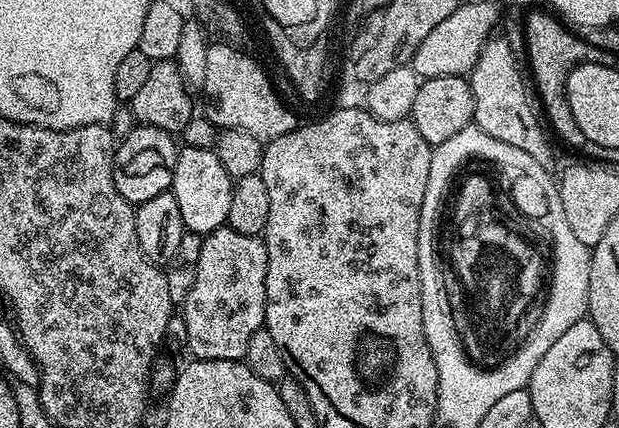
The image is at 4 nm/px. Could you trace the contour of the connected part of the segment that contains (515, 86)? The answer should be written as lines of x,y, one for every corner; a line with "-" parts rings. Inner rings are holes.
491,38
485,43
485,49
479,54
477,65
467,77
475,102
473,119
476,127
491,134
491,138
499,138
499,142
507,142
507,146
515,146
518,150
523,150
523,154
531,154
531,158
535,158
539,166
552,169
553,148
541,129
542,117
536,116
530,109
527,102
527,80
525,83
517,64
518,56
510,54
505,44
498,42
496,38

